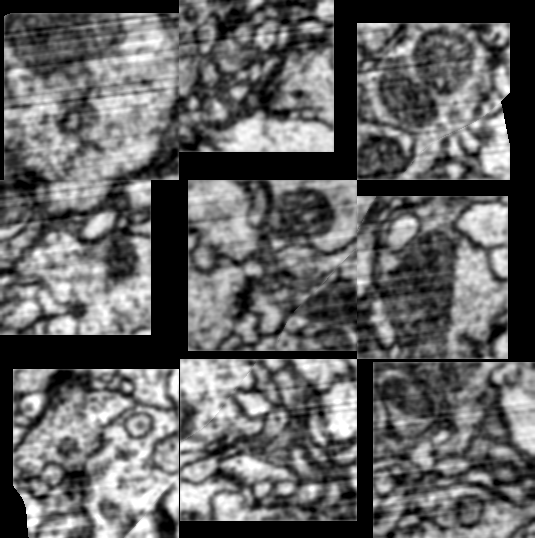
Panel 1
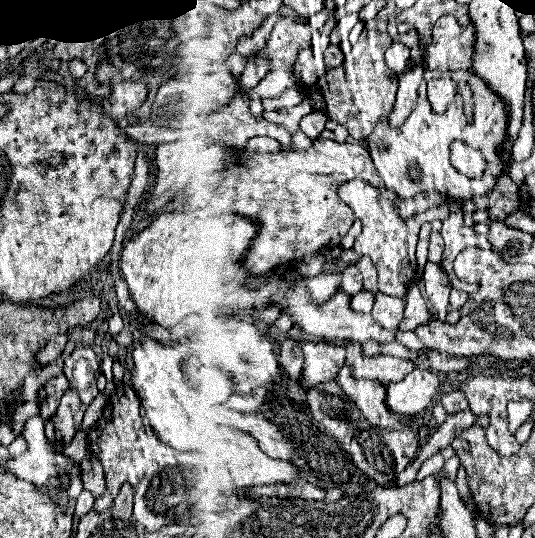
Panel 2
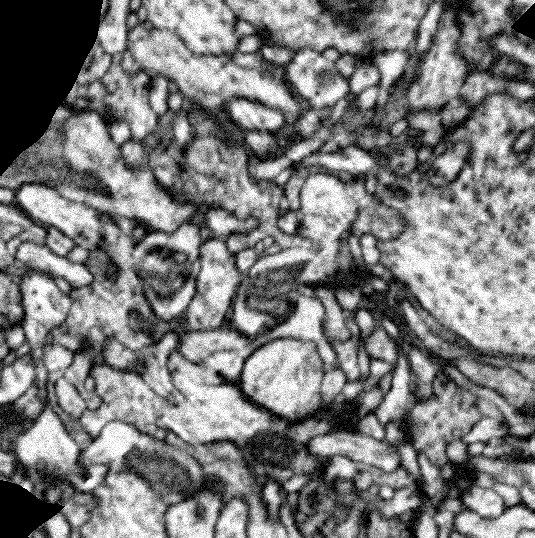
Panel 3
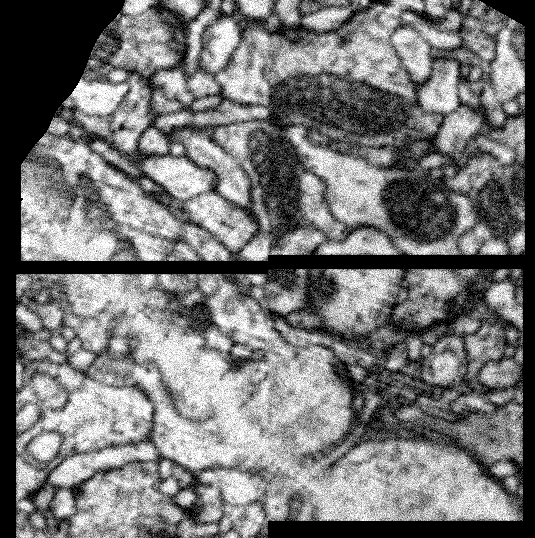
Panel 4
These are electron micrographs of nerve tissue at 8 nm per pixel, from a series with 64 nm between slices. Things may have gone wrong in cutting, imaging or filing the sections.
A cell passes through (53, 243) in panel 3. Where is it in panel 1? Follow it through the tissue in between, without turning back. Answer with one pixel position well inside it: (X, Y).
(384, 482)

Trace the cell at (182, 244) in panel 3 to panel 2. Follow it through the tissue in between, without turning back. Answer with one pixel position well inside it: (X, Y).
(386, 370)

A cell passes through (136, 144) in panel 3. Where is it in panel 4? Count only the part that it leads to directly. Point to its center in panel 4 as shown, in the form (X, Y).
(151, 250)

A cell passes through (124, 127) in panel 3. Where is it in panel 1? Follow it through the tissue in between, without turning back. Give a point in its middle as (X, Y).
(260, 490)

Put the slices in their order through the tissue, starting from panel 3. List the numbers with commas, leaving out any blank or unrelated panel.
3, 4, 2, 1

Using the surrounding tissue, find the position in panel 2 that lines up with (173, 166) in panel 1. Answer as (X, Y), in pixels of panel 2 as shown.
(115, 261)

